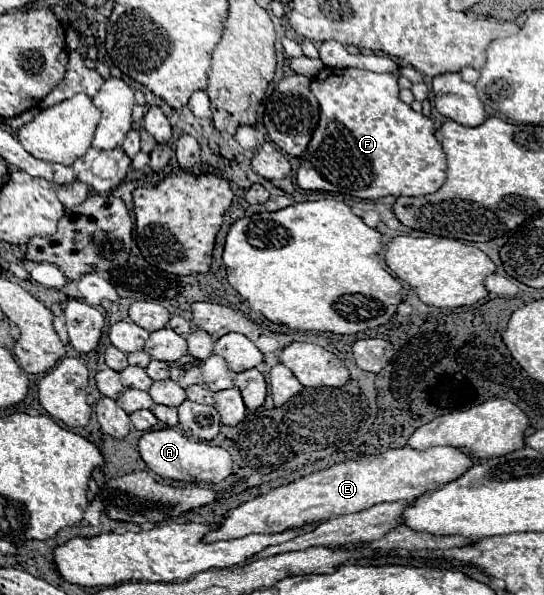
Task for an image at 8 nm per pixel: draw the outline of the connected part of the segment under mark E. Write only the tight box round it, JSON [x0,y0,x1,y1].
[203,447,477,541]

